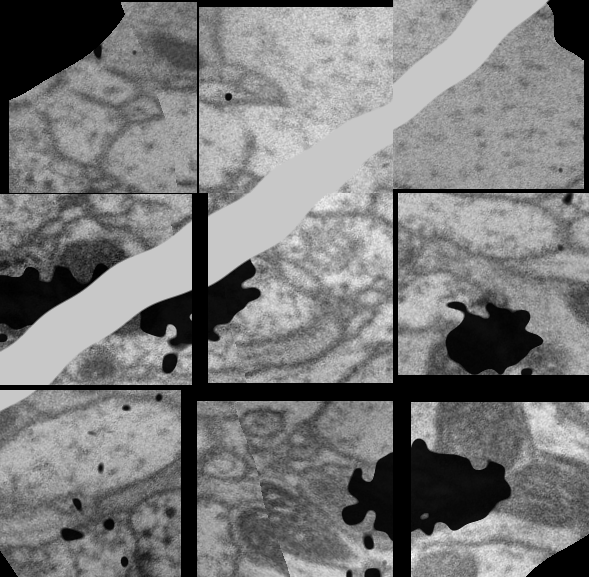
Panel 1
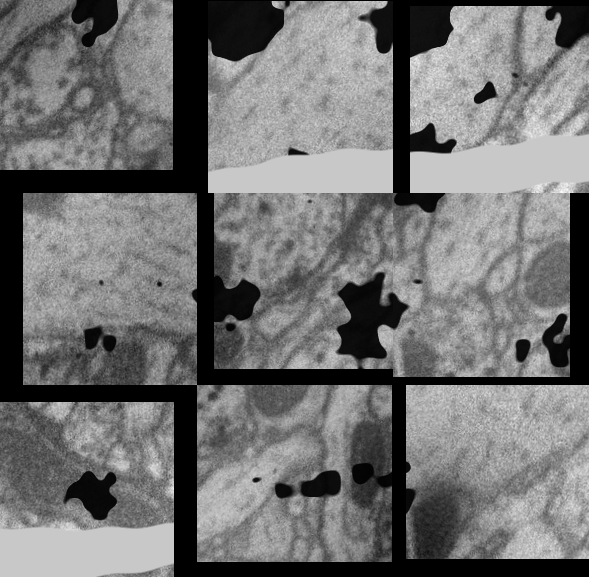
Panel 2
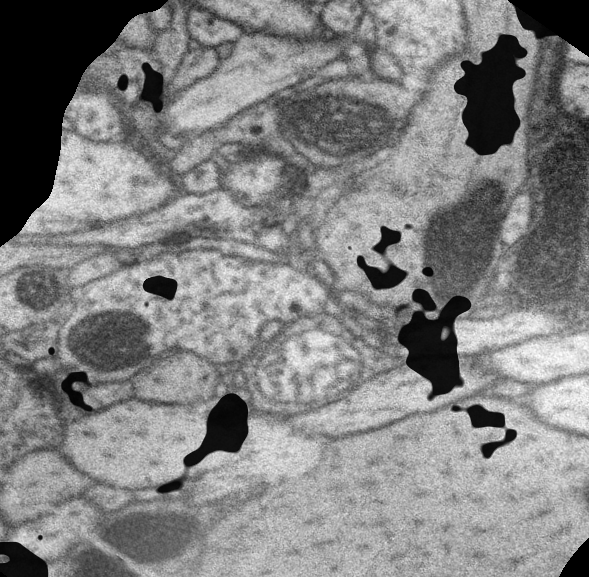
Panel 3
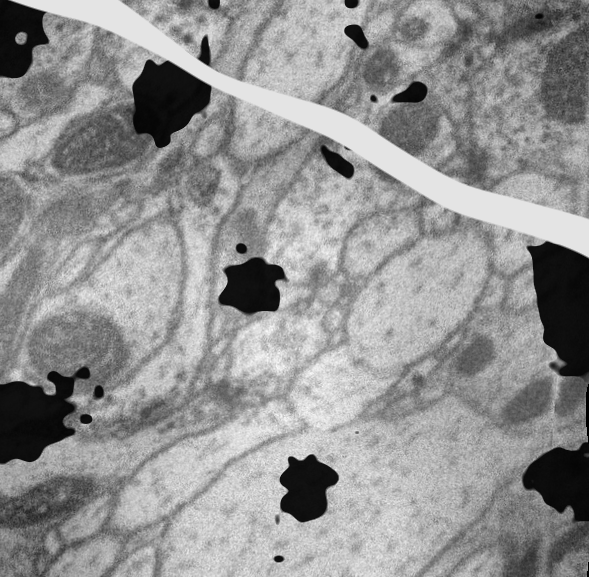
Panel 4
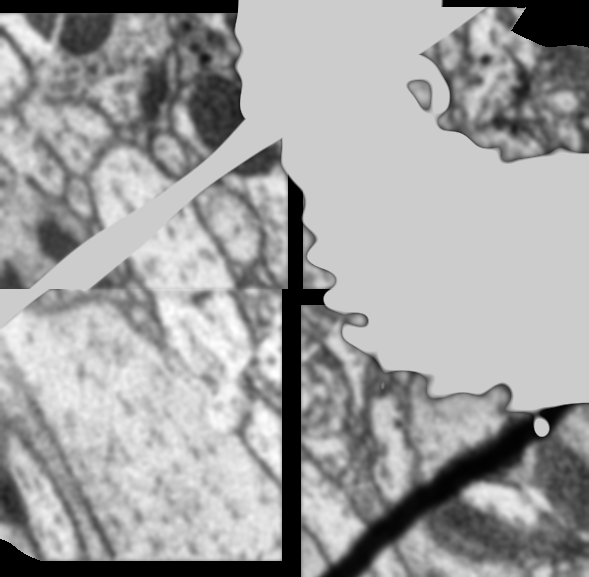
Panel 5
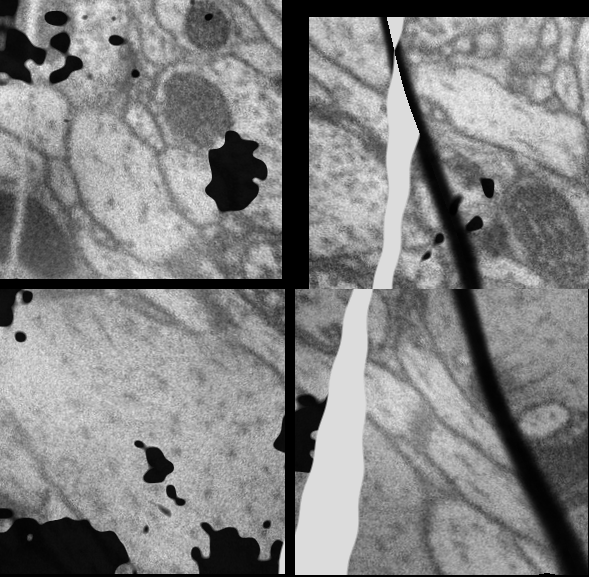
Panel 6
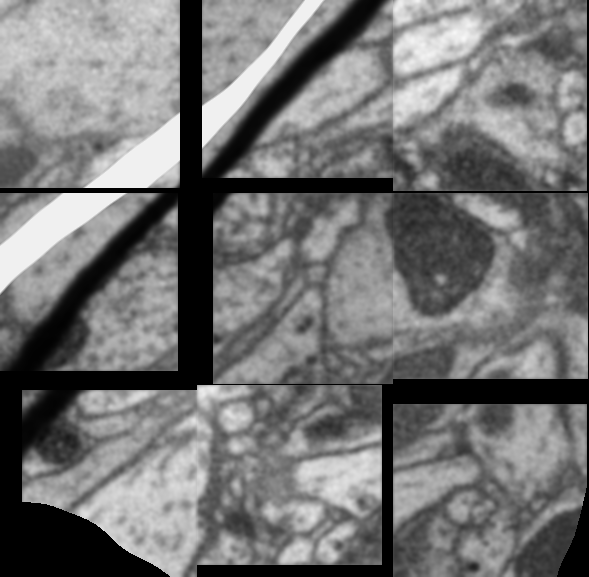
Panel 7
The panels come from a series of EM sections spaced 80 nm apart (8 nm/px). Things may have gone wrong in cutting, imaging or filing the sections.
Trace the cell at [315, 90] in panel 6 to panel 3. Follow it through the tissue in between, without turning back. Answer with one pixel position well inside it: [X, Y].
[94, 268]

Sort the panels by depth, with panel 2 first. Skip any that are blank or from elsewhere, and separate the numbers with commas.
2, 6, 3, 7, 5, 1, 4

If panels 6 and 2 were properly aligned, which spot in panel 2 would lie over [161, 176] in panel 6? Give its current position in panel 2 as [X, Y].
[523, 208]

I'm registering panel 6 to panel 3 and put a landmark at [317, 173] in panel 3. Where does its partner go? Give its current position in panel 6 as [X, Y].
[490, 248]

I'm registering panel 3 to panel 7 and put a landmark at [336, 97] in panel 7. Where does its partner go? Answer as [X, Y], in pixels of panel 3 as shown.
[470, 364]

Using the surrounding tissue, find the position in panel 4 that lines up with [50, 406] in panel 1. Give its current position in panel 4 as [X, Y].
[378, 17]

